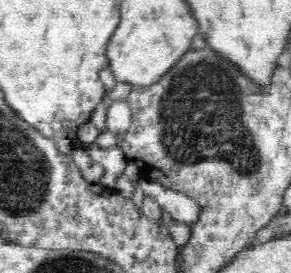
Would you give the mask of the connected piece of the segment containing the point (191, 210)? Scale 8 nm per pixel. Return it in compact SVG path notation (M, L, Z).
M144 176L136 182L136 185L143 190L146 196L154 197L162 210L168 212L173 220L183 222L191 227L198 222L200 206L185 193L166 188L146 179Z

